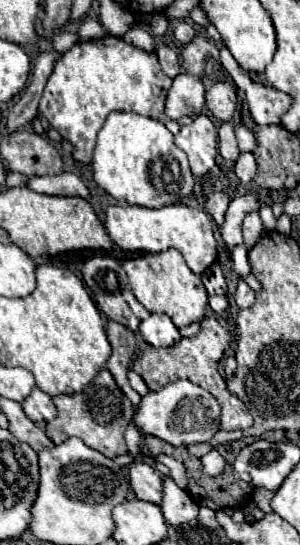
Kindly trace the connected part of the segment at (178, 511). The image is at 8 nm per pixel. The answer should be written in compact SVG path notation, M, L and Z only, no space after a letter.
M165 477L163 485L165 485L165 491L163 491L161 511L163 511L165 523L173 527L193 523L197 519L197 503L191 499L191 495L179 489L169 477Z

